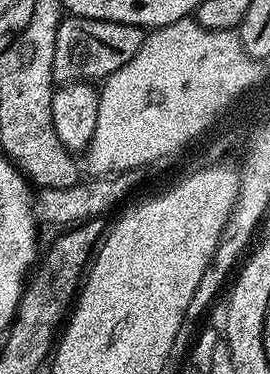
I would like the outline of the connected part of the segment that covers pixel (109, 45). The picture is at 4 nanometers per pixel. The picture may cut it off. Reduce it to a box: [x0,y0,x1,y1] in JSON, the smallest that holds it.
[52,16,145,85]

